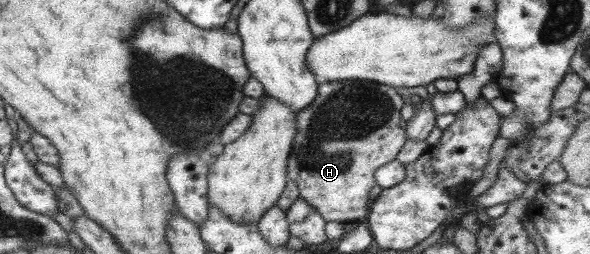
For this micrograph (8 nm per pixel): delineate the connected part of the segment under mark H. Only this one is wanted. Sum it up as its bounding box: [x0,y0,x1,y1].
[285,80,407,222]

